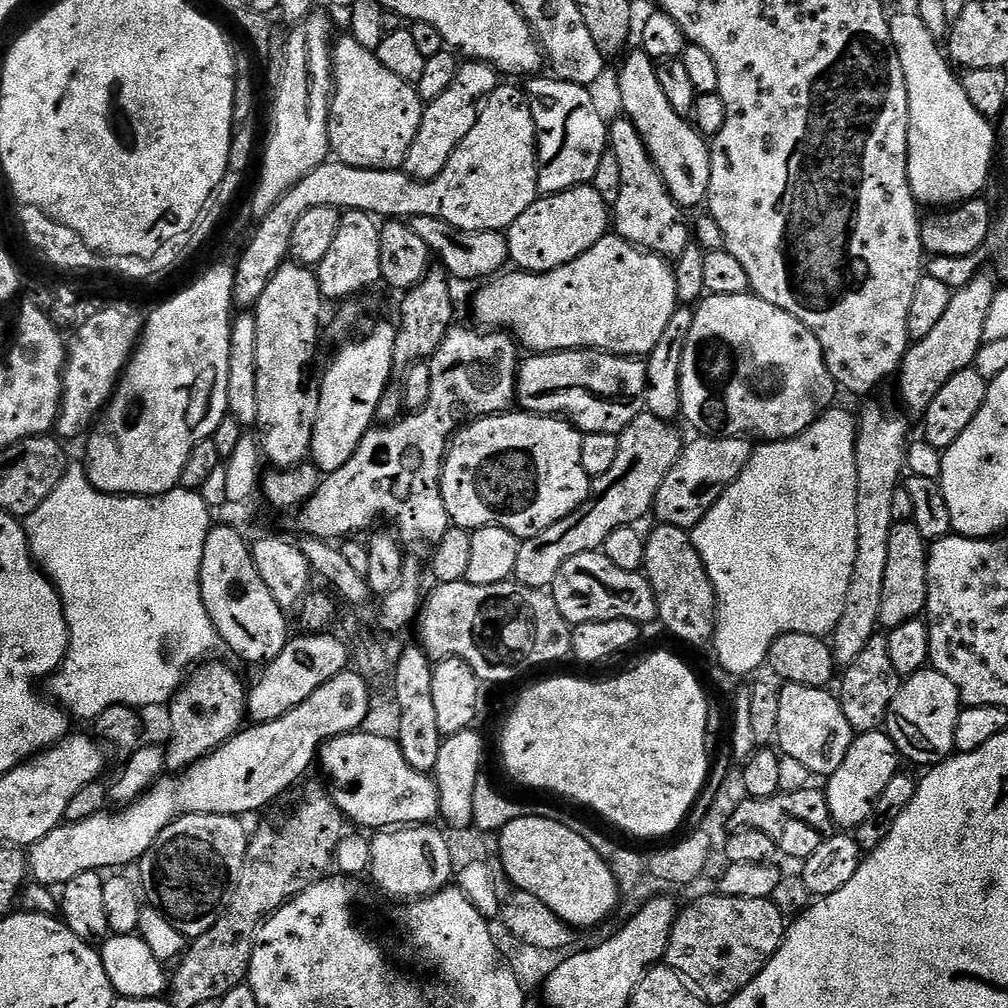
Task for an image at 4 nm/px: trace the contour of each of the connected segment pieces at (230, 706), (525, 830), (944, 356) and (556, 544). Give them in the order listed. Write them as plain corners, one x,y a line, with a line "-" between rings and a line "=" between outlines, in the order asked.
212,662
195,665
194,671
180,685
180,691
172,697
166,708
170,736
168,744
165,743
164,746
164,763
165,769
174,774
208,756
246,724
248,694
245,685
240,685
234,669
208,663
=
527,816
507,824
498,837
500,839
501,866
503,875
522,891
528,891
540,898
565,923
576,930
592,930
616,908
622,899
619,885
616,884
610,866
599,856
597,850
590,846
580,834
574,833
562,822
544,816
=
977,274
969,284
955,289
950,298
950,306
946,309
945,316
935,324
934,331
909,347
898,373
900,400
904,403
905,413
913,412
916,418
923,417
930,402
934,402
938,390
942,390
942,386
946,386
946,382
950,382
958,370
966,370
975,365
978,350
986,342
986,314
990,314
990,306
998,291
997,281
991,275
984,275
=
645,410
629,428
619,433
618,458
610,465
609,472
592,480
592,491
588,500
582,502
582,506
578,506
578,510
574,510
569,516
562,518
562,522
554,522
554,526
542,530
542,534
534,534
534,538
520,541
518,562
514,573
515,583
525,584
531,588
551,589
558,570
562,570
562,566
566,566
566,562
570,562
570,558
583,552
599,552
603,549
606,538
610,538
610,534
614,534
614,530
639,525
641,523
639,520
647,512
649,515
653,511
656,494
662,486
666,474
670,474
674,462
678,462
680,457
682,439
680,440
679,434
672,428
675,427
669,421
654,418
654,414

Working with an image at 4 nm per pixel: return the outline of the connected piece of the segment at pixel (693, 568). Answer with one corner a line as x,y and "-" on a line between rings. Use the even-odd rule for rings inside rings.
657,523
656,529
647,533
644,545
646,558
642,574
650,582
654,590
654,602
659,623
664,623
664,628
672,636
677,636
684,644
704,644
713,639
716,634
716,591
710,582
710,574
694,546
689,529

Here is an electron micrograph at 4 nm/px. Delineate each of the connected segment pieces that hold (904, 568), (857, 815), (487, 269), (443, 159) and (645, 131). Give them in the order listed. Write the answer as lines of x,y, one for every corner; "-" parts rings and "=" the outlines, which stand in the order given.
911,522
893,523
890,530
890,542
887,543
886,576
882,581
882,606
880,607
879,627
891,630
902,626
902,622
910,622
925,615
924,607
928,597
928,565
929,541
918,534
918,526
=
887,731
859,733
853,739
850,750
846,750
842,766
838,766
838,770
834,770
834,774
826,780
826,795
833,825
840,830
855,830
862,822
866,822
870,810
874,810
874,802
882,798
882,790
886,790
886,786
890,786
892,779
901,771
900,764
901,754
=
425,216
411,217
410,223
414,234
418,234
418,238
422,238
422,242
426,242
428,251
439,261
453,281
480,280
476,282
484,282
503,273
509,267
508,238
504,232
467,232
466,230
458,230
438,218
426,218
=
479,62
461,63
454,82
450,82
446,89
446,94
427,101
422,126
418,126
418,138
414,138
414,146
410,146
404,159
402,171
408,180
433,180
438,178
438,174
442,174
442,170
446,170
450,154
454,154
462,138
470,134
478,109
496,87
498,73
492,65
=
643,50
635,51
629,51
623,57
623,60
625,59
624,65
620,68
620,104
624,107
623,115
635,126
638,134
642,134
650,158
654,162
658,174
662,174
662,182
666,182
666,190
674,198
674,202
684,210
696,208
699,204
701,207
707,201
708,191
710,190
712,150
709,141
701,136
685,117
680,116
678,110
674,110
674,106
670,106
670,98
666,98
662,85
658,82
657,61
652,60

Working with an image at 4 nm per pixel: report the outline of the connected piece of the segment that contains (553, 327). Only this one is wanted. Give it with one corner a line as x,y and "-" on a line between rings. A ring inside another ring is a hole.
615,234
603,236
595,246
586,250
586,254
574,262
566,262
566,266
558,266
558,270
508,270
477,288
480,289
476,292
475,323
488,330
510,330
511,335
532,354
603,350
618,356
644,358
658,346
678,307
673,265
663,256
636,248

